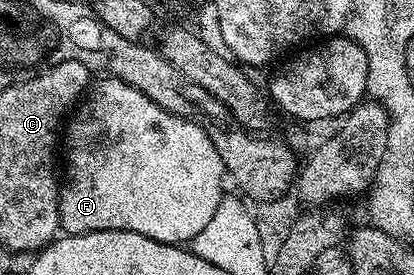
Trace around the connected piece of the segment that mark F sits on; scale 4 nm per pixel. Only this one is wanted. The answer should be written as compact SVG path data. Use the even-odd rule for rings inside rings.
M105 75L100 80L101 82L98 85L96 82L88 90L87 99L82 100L76 106L75 112L68 118L63 129L63 161L65 157L66 163L69 164L69 182L66 185L64 182L59 189L61 229L69 235L94 233L95 231L107 231L108 229L135 231L139 235L147 235L147 239L155 239L161 242L162 245L181 245L182 243L192 242L193 237L199 235L199 231L203 231L203 227L207 227L211 215L215 215L215 207L219 207L223 196L221 184L227 181L225 164L223 159L219 159L219 151L215 151L215 143L211 143L207 131L203 131L203 127L197 122L188 121L185 117L176 117L173 113L168 113L163 107L159 107L159 103L147 99L147 95L143 95L143 91L123 83L117 77Z

